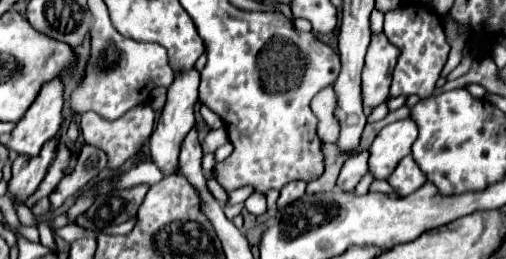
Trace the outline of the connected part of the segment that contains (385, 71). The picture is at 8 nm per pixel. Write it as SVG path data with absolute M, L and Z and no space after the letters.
M384 34L372 36L372 42L366 54L366 64L362 70L364 106L376 108L388 100L388 90L390 90L396 58L398 58L398 48L392 46Z

